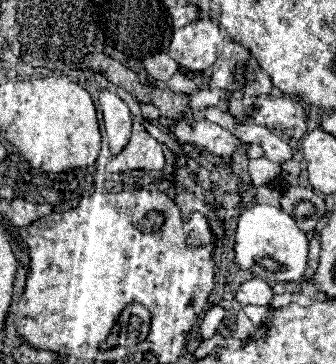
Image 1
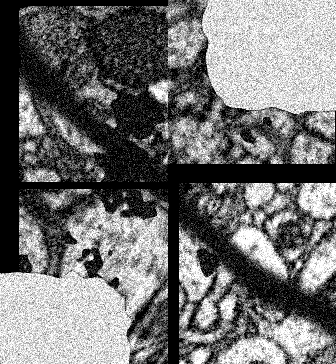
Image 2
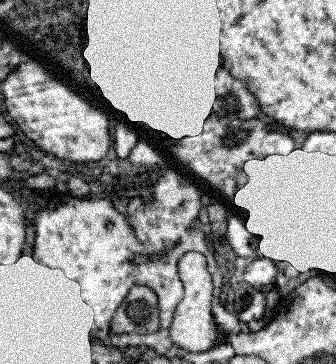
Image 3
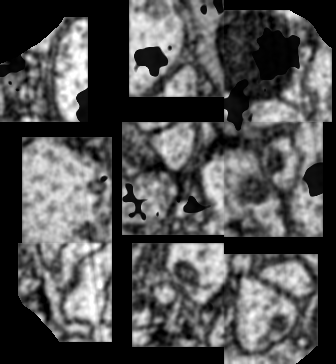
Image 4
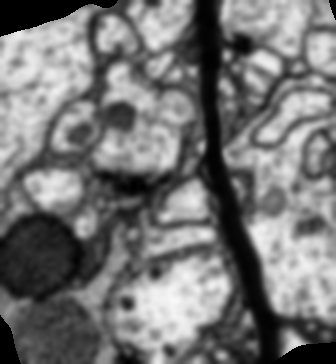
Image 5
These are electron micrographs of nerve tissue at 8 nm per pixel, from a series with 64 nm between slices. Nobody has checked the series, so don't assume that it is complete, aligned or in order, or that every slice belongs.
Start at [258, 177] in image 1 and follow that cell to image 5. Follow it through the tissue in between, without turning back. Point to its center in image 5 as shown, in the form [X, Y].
[163, 8]

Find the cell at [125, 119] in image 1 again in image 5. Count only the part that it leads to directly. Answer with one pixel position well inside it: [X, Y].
[162, 241]

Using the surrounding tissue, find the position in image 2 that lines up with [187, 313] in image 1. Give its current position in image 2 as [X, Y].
[223, 285]

